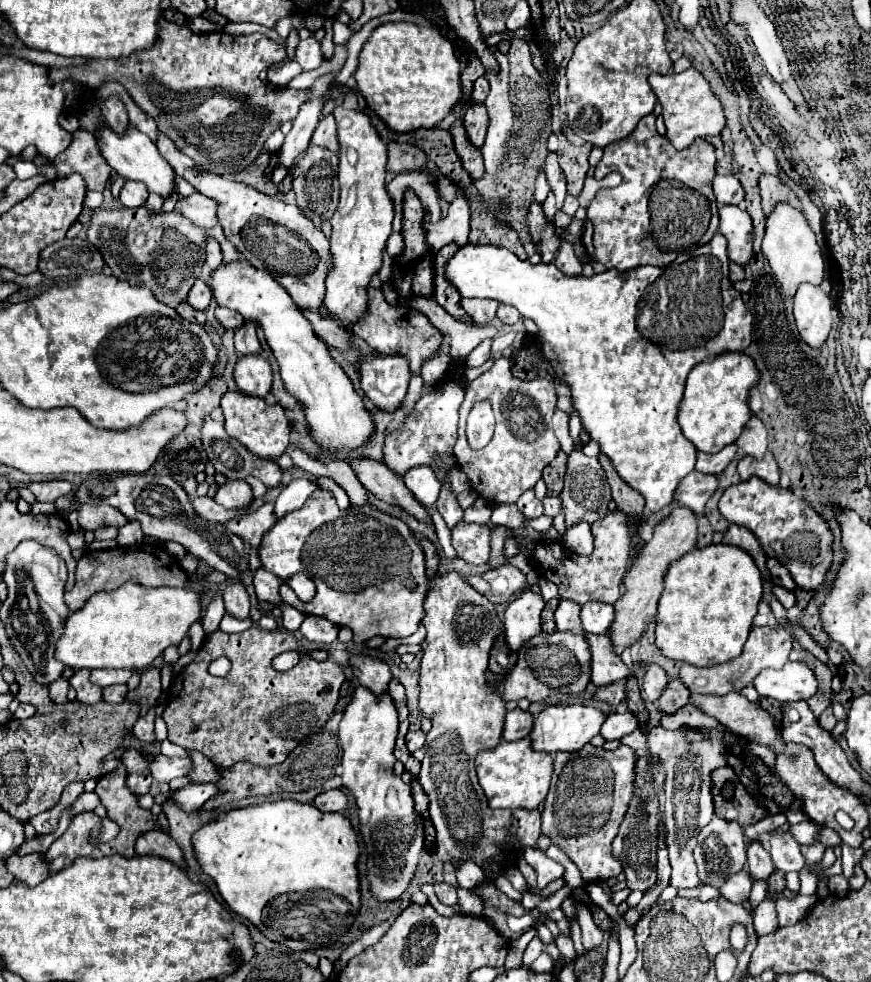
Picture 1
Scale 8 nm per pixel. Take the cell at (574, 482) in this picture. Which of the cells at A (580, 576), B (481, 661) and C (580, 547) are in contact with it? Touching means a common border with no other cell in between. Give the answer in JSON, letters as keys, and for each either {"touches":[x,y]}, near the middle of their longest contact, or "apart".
{"A":{"touches":[600,519]},"B":"apart","C":{"touches":[579,522]}}

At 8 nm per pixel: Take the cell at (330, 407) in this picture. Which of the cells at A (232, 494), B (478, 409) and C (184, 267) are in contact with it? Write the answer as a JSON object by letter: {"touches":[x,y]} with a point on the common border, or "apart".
{"A":"apart","B":"apart","C":{"touches":[232,262]}}

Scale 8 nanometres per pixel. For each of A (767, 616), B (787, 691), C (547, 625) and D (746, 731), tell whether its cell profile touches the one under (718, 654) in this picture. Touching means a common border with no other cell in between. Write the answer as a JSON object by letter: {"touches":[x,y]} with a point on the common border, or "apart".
{"A":{"touches":[756,613]},"B":"apart","C":"apart","D":"apart"}

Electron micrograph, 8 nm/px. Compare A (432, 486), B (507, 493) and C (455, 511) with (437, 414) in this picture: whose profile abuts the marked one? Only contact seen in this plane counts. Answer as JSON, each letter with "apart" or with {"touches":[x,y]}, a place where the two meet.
{"A":{"touches":[416,466]},"B":{"touches":[457,426]},"C":{"touches":[440,464]}}

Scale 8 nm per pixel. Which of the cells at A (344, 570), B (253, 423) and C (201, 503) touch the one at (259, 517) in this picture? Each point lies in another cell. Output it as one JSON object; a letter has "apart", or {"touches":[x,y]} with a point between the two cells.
{"A":{"touches":[265,532]},"B":"apart","C":{"touches":[232,518]}}

